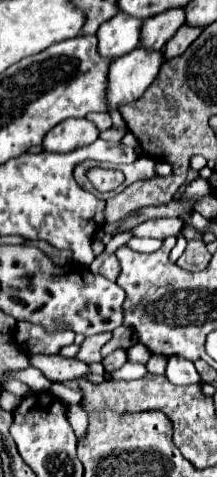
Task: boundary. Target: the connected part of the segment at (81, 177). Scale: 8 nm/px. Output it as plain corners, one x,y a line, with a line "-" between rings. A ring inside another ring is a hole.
85,161
83,165
79,165
79,167
75,169
75,181
77,181
85,191
93,193
95,197
99,197
99,199
107,199
107,193
99,193
99,191
91,185
91,181
87,179
87,171
89,171
91,167
99,167
99,163
97,163
97,161

